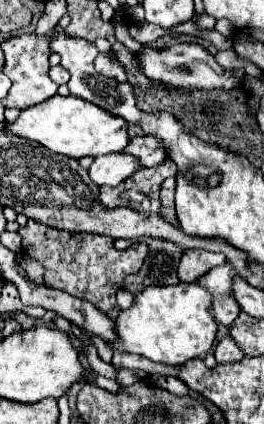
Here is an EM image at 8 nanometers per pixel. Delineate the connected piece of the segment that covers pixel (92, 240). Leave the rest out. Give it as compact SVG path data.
M33 219L27 221L25 227L19 227L17 233L23 239L23 251L45 265L45 283L53 289L65 291L73 297L85 299L93 303L99 311L107 313L117 307L115 293L123 287L127 275L135 273L143 259L147 257L147 245L133 245L125 251L117 251L113 247L113 239L105 235L91 235L91 233L69 233L47 227Z

